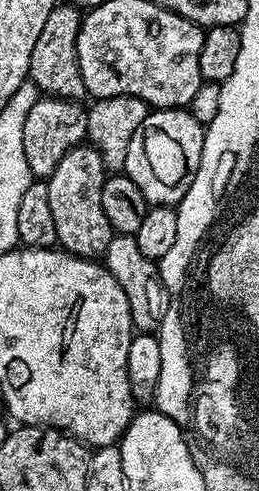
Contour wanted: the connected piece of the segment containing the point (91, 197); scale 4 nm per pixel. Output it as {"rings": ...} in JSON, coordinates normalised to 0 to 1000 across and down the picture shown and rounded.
{"rings":[[[355,295],[278,299],[212,340],[212,352],[189,356],[181,403],[197,409],[197,436],[232,509],[363,532],[402,521],[413,499],[444,477],[429,466],[429,450],[413,450],[398,434],[390,381],[409,363],[398,320]]]}

